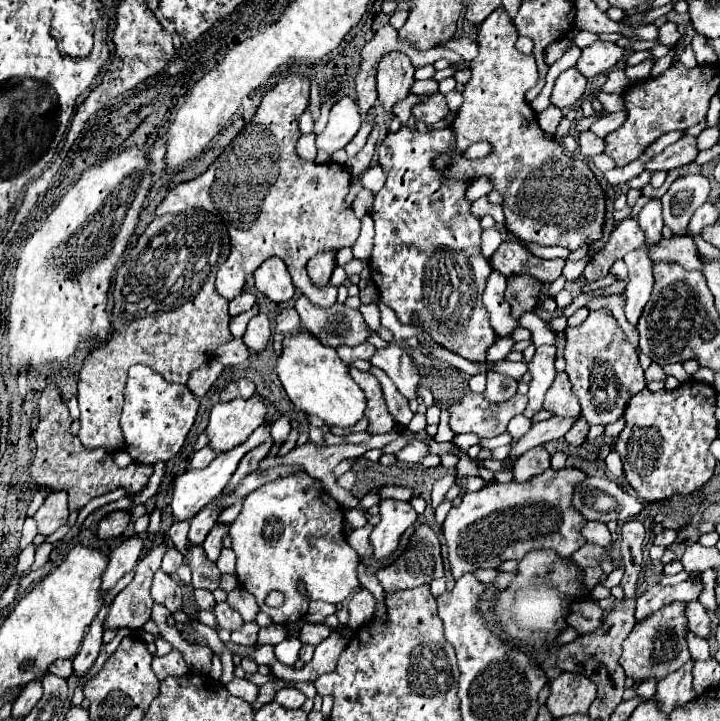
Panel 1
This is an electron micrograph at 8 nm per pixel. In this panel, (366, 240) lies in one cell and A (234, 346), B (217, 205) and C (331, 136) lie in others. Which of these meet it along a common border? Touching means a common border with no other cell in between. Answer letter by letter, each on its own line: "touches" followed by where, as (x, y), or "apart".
A: apart
B: touches (359, 232)
C: apart

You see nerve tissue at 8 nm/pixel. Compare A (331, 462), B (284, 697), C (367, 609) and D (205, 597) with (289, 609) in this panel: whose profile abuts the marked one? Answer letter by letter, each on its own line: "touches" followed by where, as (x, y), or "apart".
A: touches (333, 499)
B: apart
C: touches (354, 593)
D: apart

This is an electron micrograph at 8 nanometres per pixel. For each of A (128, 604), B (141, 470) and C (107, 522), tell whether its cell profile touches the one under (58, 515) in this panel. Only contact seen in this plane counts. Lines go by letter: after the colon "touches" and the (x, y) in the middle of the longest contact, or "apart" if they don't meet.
A: apart
B: touches (64, 492)
C: apart

